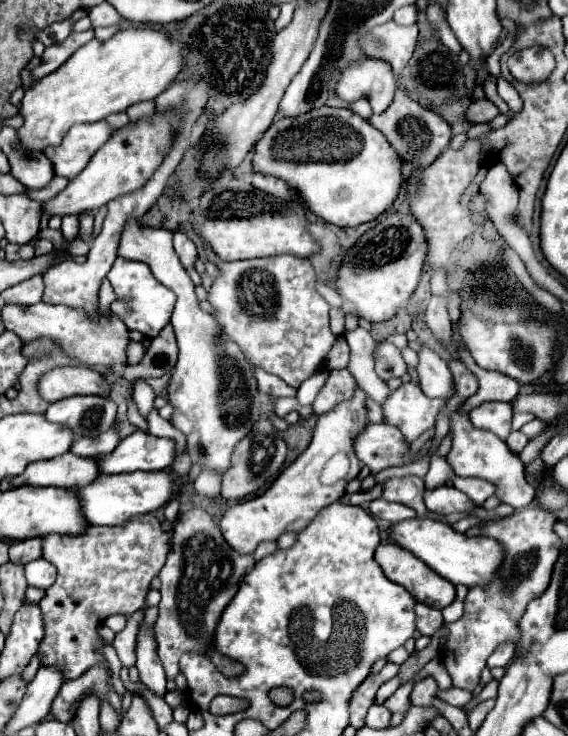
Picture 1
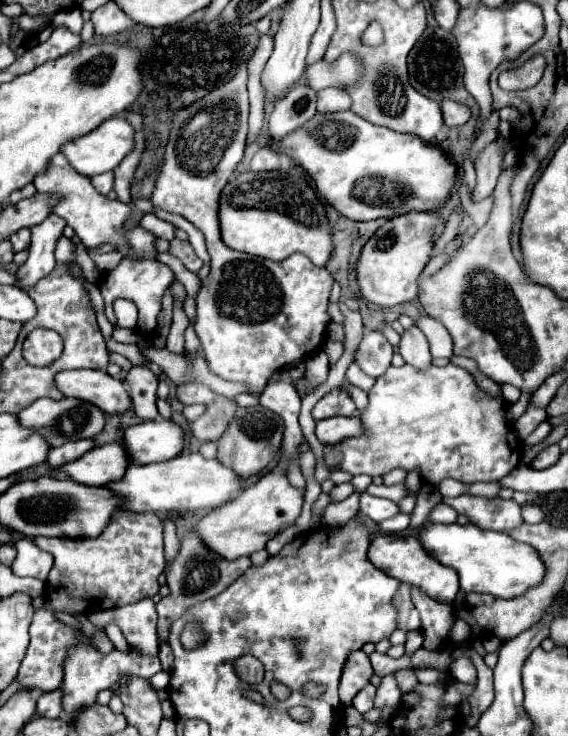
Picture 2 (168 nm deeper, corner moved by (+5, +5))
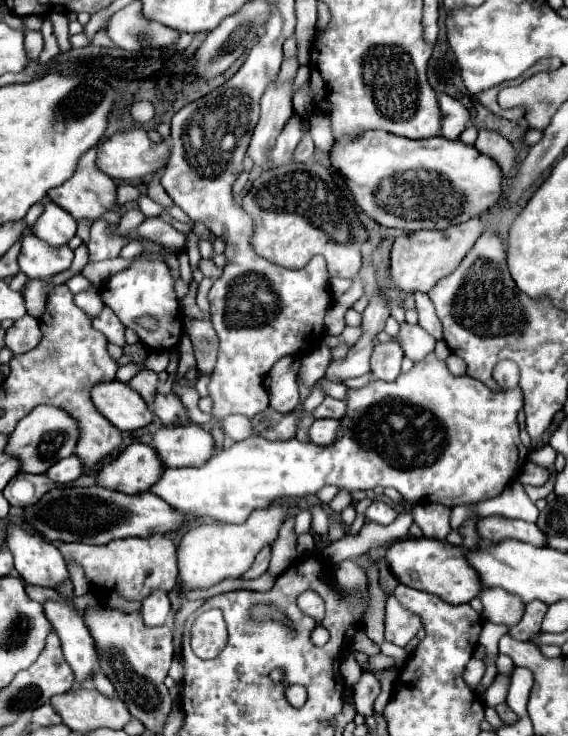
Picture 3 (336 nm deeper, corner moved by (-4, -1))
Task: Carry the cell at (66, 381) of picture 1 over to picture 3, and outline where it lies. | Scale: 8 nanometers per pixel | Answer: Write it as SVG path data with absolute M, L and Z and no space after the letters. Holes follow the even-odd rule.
M110 381L92 387L92 401L96 409L114 423L120 431L136 431L152 423L152 409L126 383Z

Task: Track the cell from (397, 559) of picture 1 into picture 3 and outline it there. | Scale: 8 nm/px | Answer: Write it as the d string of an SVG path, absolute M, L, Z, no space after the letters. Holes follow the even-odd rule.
M408 537L408 539L396 541L388 547L386 561L388 561L392 573L400 579L400 583L410 585L418 591L438 595L446 603L452 603L452 605L468 603L482 591L480 577L478 577L476 569L470 567L462 545L452 545L448 541L426 539L426 537L420 537L420 539Z

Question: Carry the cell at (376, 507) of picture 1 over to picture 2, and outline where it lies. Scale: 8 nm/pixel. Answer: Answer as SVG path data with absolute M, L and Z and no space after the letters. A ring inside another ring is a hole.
M361 493L359 513L373 519L375 523L381 523L385 519L399 515L399 507L397 507L397 503L393 503L389 499L381 499L381 497L373 497L369 493Z

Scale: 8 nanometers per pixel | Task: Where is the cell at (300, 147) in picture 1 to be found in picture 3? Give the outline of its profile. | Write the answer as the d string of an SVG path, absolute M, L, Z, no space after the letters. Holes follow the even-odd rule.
M366 131L354 139L342 139L334 145L330 153L332 167L340 171L346 179L348 189L354 195L354 201L360 209L364 209L372 219L376 219L384 227L396 227L402 231L422 231L422 229L448 229L452 225L460 225L500 201L504 173L496 161L488 155L478 153L474 145L466 145L460 139L448 141L446 137L430 137L430 139L408 139L382 131Z

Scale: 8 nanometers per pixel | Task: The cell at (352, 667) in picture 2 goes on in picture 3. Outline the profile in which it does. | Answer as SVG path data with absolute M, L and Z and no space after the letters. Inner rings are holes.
M348 655L348 657L342 661L340 671L342 671L342 677L344 677L344 681L346 681L348 687L352 687L354 681L358 681L358 675L362 675L362 669L360 669L358 661L354 659L354 655Z

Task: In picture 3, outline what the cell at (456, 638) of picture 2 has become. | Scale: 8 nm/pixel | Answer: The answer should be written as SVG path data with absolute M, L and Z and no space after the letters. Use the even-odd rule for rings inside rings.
M484 623L482 633L480 633L480 645L482 645L484 651L486 651L486 659L484 659L484 663L486 663L486 673L484 673L484 679L482 679L482 683L478 685L476 693L482 693L482 691L494 681L494 677L496 677L496 673L498 673L498 669L496 669L498 641L500 641L502 635L508 633L508 629L510 629L510 627L506 627L506 625Z

